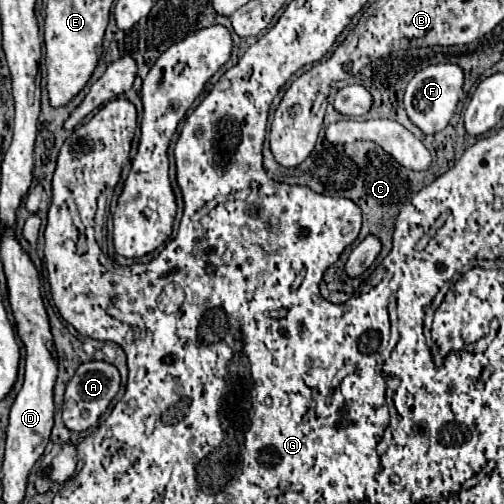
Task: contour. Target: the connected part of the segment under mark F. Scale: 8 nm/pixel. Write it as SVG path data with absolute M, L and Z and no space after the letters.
M438 63L438 65L430 65L430 67L418 71L414 75L414 79L408 83L406 93L404 93L404 107L406 107L410 121L424 135L434 135L434 133L442 131L458 107L462 85L464 85L464 73L458 65Z

